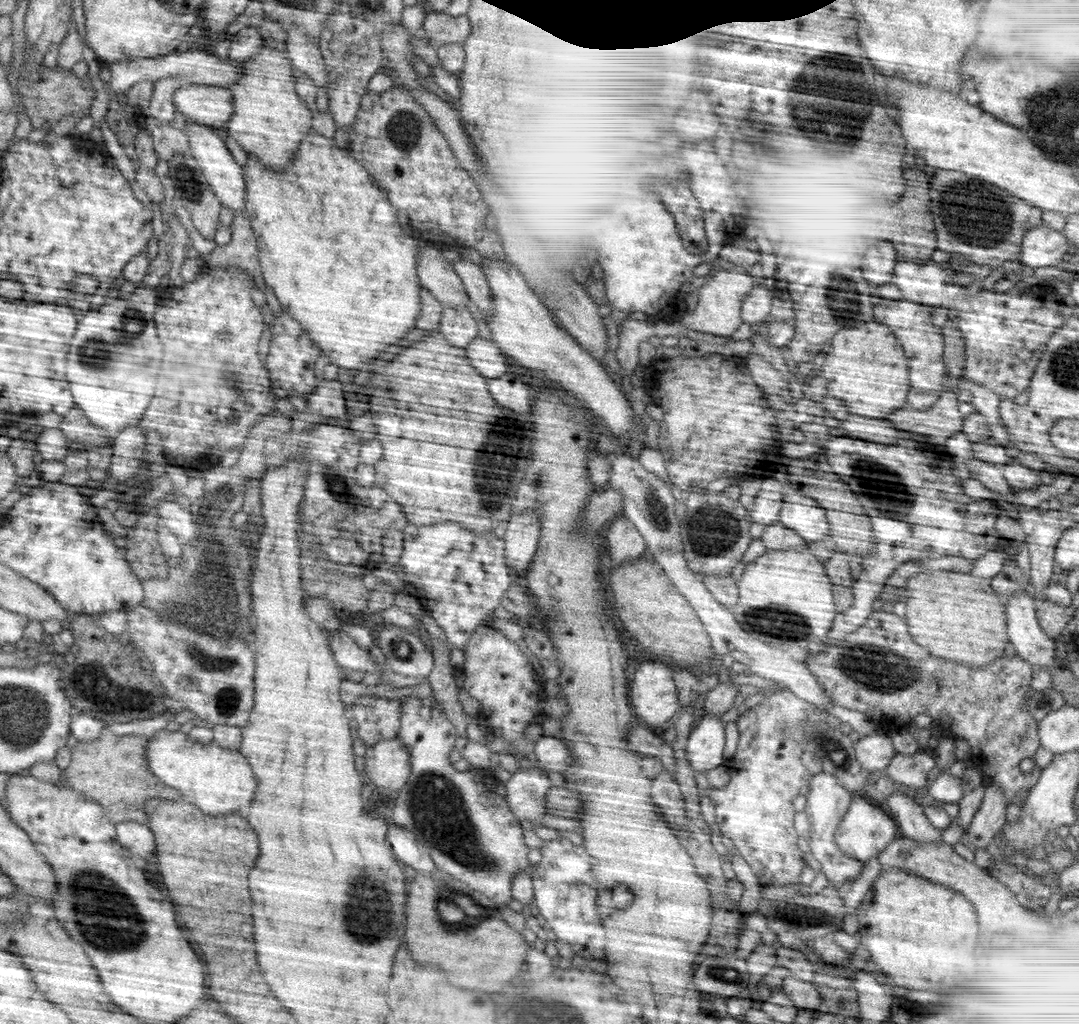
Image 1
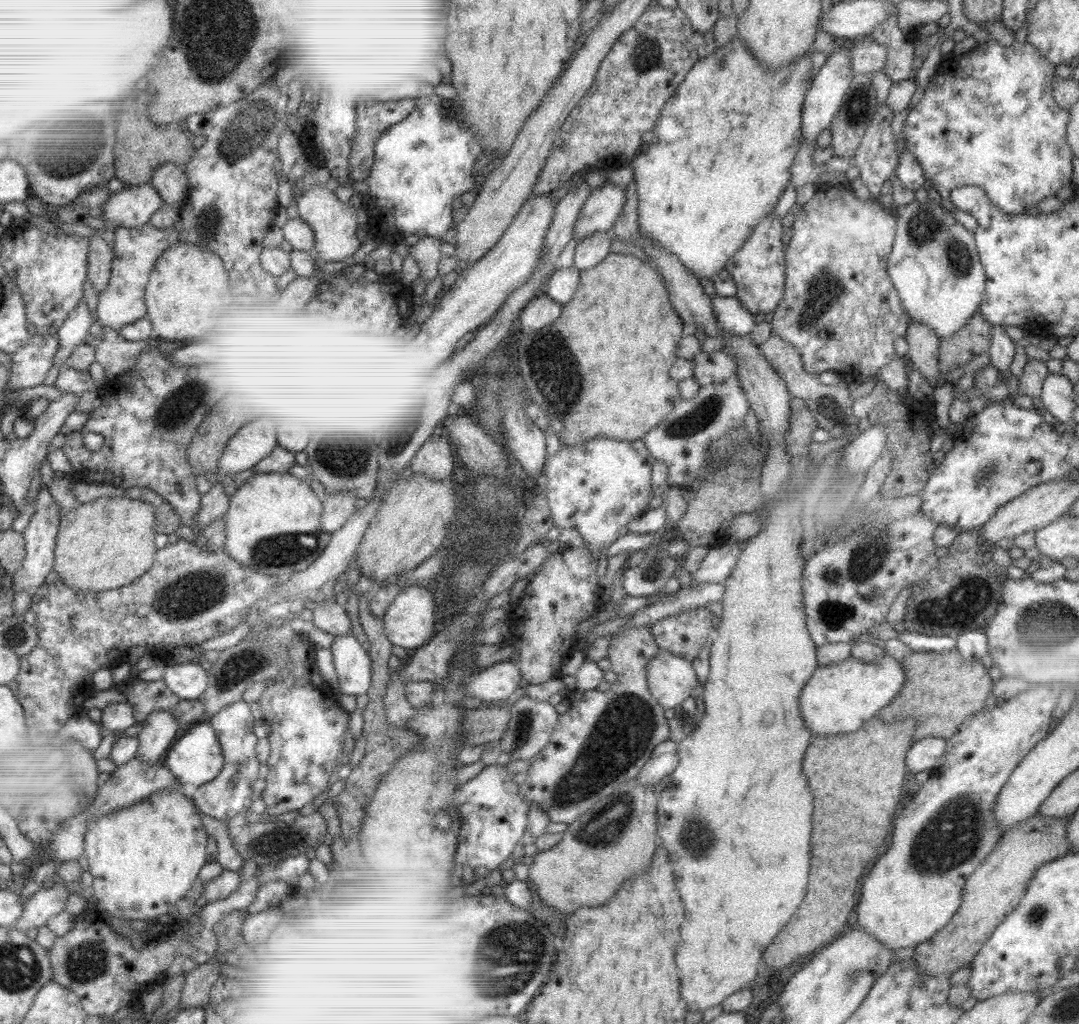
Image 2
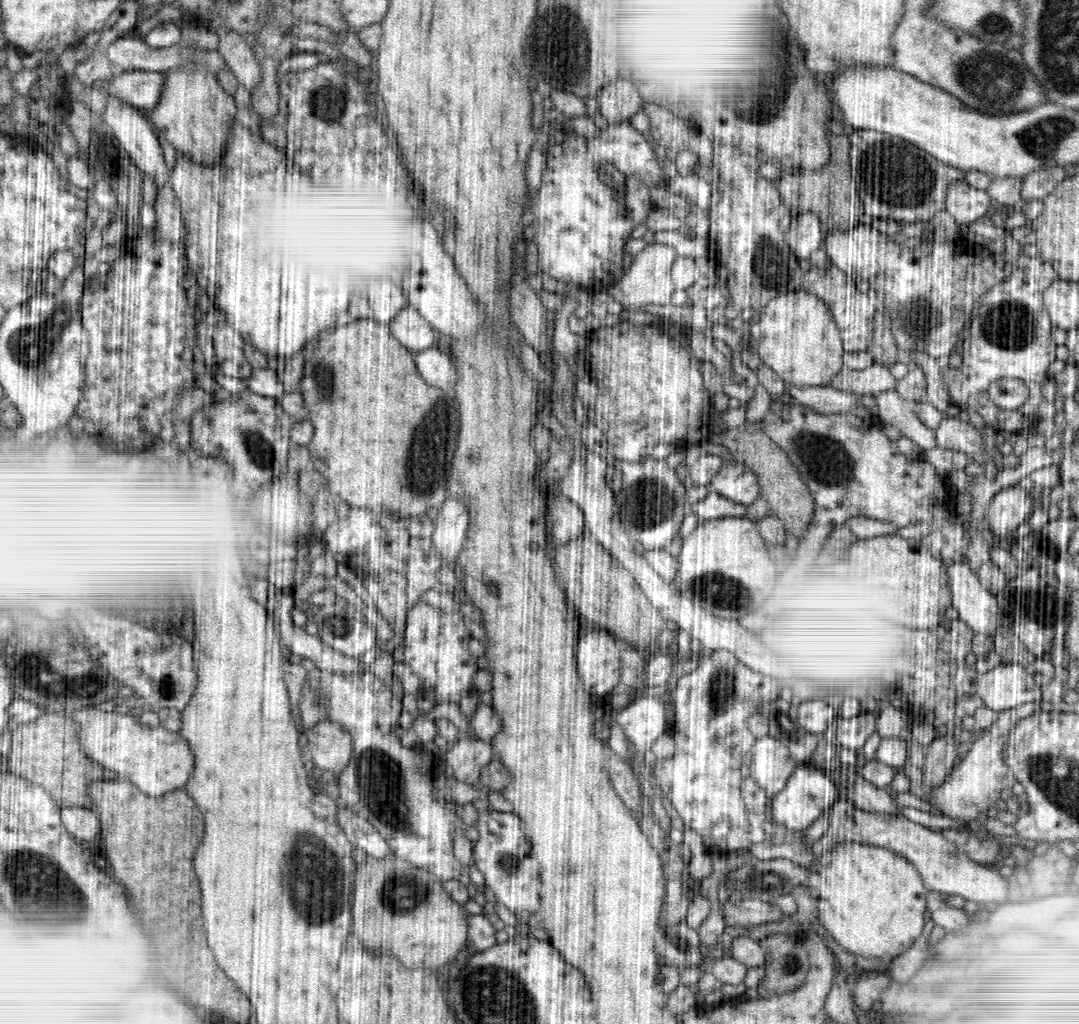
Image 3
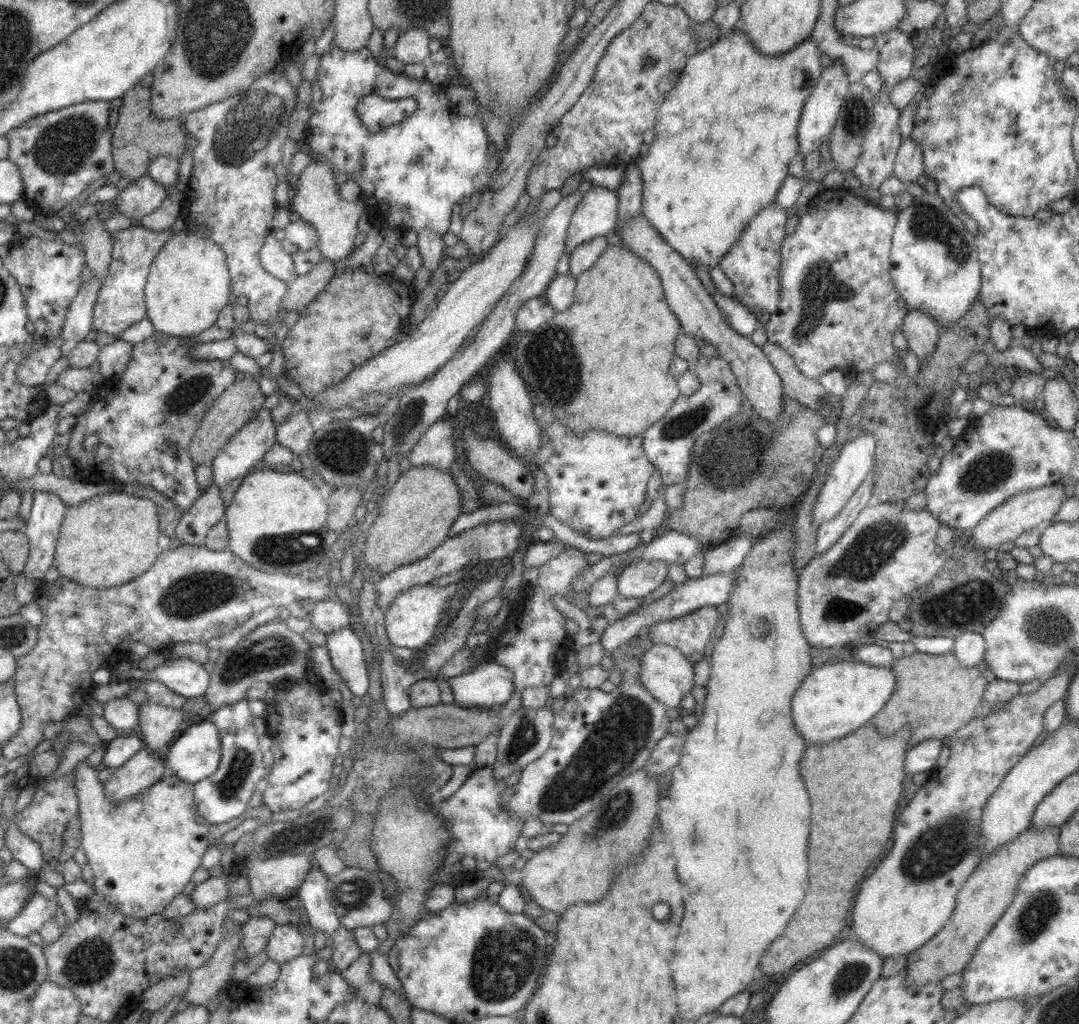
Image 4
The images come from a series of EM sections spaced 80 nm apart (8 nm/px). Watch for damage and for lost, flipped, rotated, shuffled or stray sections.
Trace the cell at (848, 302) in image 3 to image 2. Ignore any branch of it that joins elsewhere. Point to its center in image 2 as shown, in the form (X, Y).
(123, 301)

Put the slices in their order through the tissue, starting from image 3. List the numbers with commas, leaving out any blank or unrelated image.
3, 1, 2, 4

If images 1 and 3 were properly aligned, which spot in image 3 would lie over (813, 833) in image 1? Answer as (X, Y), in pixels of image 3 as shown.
(759, 798)

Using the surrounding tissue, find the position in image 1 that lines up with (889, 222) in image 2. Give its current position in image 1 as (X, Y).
(163, 308)

